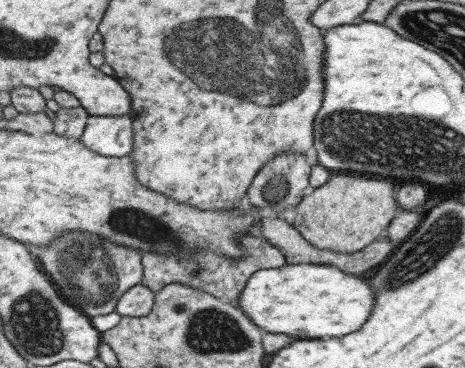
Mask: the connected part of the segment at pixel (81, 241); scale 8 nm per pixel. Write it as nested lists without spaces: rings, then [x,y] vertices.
[[[66,232],[56,238],[48,248],[26,246],[36,258],[49,280],[60,286],[66,302],[88,317],[115,311],[116,301],[131,285],[141,281],[142,266],[138,250],[128,250],[112,244],[106,238],[84,232]]]

